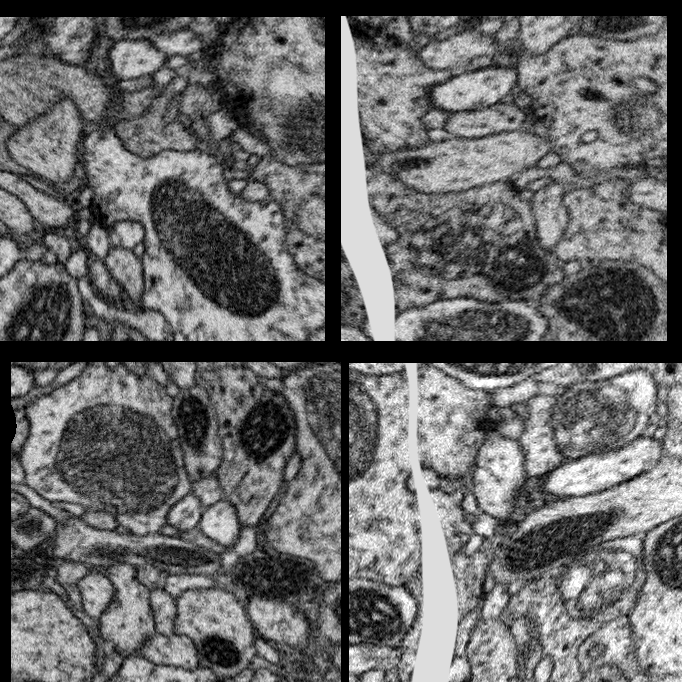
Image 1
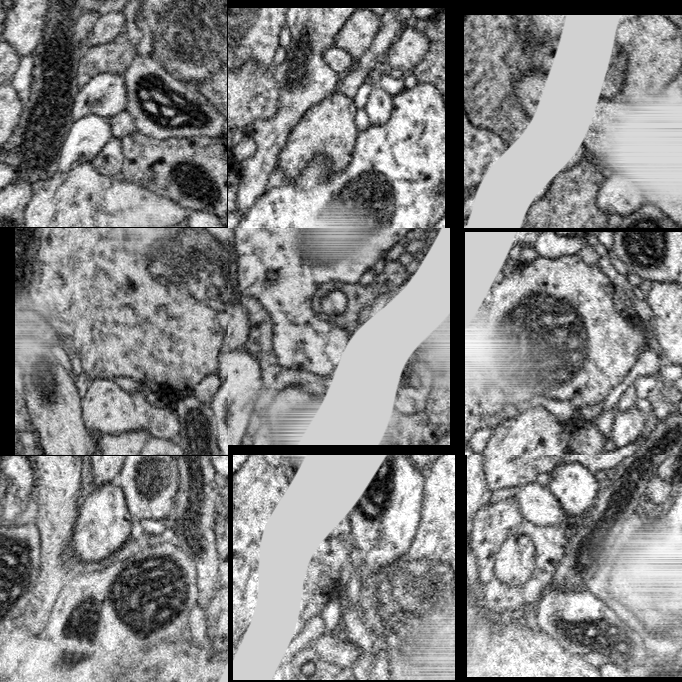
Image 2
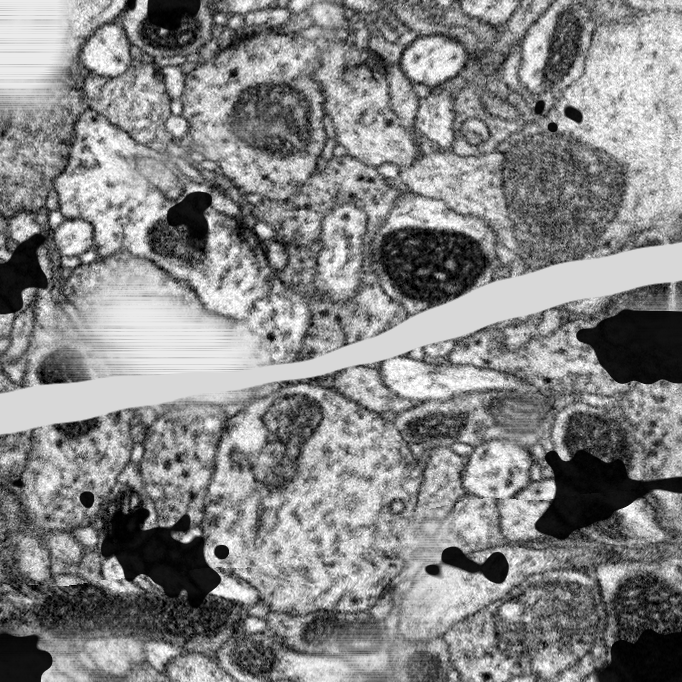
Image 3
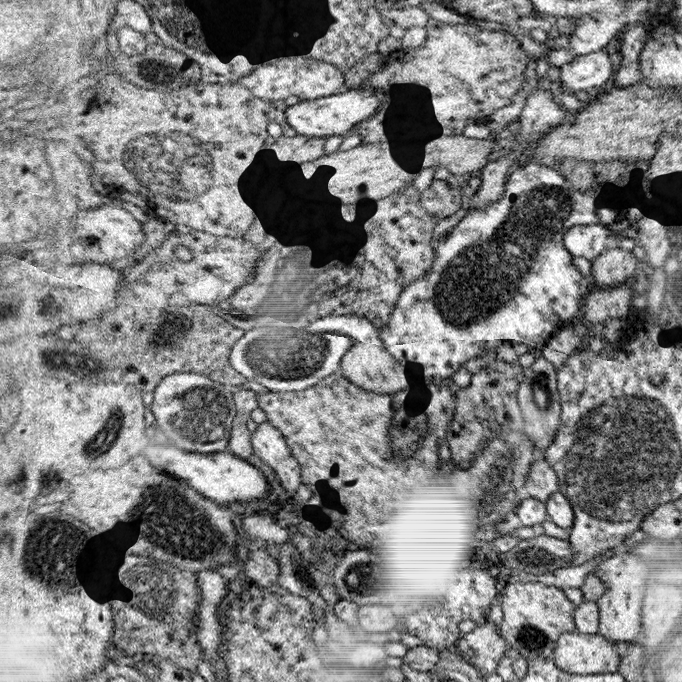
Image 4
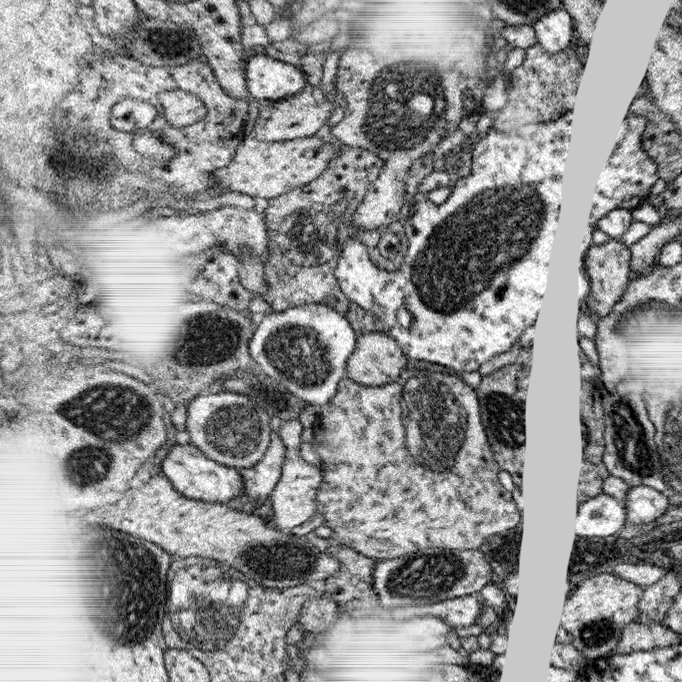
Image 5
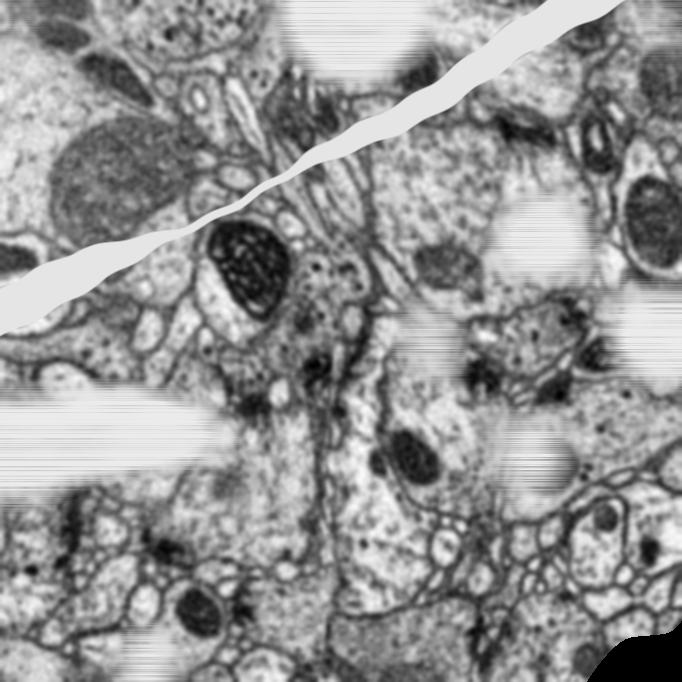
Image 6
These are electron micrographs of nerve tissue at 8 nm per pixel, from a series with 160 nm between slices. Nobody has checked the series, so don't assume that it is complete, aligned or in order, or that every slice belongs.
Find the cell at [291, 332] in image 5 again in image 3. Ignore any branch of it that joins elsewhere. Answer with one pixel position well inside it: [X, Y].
[412, 380]

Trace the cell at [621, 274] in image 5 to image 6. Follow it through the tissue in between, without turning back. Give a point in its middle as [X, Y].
[445, 435]

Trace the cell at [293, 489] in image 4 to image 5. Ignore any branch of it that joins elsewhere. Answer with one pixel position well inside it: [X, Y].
[294, 498]

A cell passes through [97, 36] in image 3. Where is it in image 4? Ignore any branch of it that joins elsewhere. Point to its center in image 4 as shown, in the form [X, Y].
[590, 71]

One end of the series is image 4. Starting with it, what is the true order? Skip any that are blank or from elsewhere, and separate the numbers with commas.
4, 1, 5, 2, 3, 6

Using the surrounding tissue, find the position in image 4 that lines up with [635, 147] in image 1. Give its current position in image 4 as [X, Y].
[177, 196]

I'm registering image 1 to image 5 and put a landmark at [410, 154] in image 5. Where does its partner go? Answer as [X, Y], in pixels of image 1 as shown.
[286, 163]

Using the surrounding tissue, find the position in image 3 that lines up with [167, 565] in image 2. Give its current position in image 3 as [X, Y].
[578, 433]

